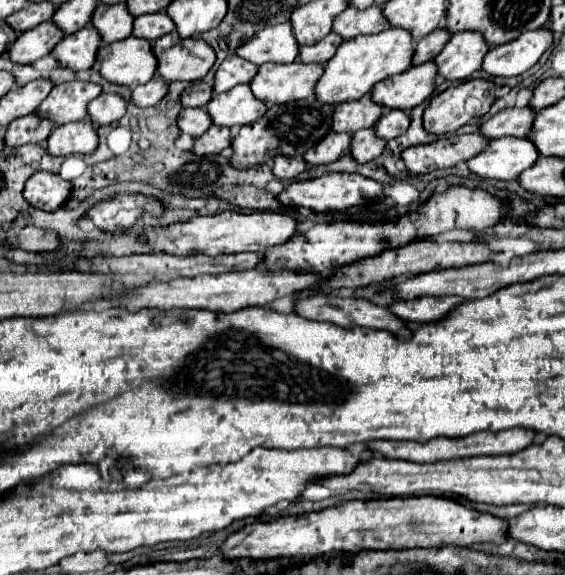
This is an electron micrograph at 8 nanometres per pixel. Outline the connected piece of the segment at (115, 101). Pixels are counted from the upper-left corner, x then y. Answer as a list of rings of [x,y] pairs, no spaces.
[[[101,93],[91,101],[91,121],[97,125],[115,123],[127,113],[127,105],[127,99],[117,93]]]

